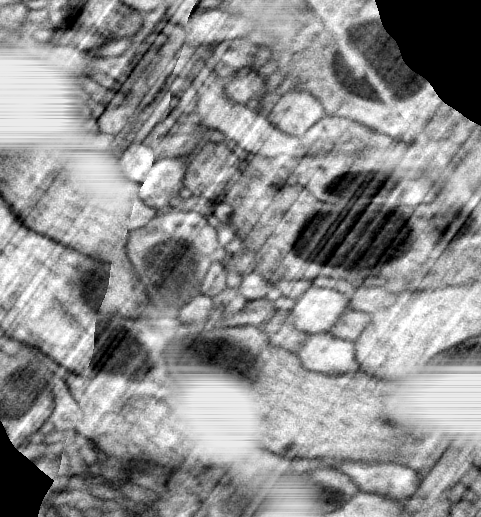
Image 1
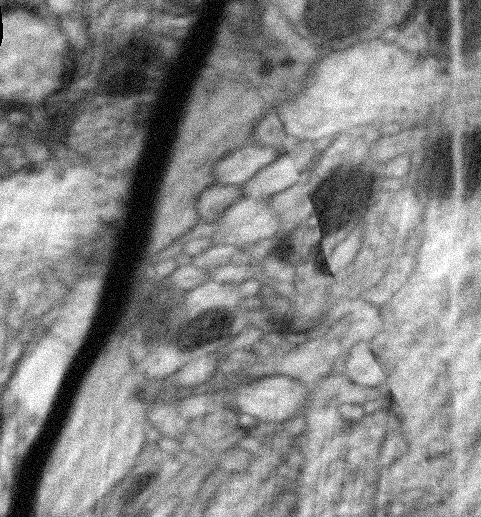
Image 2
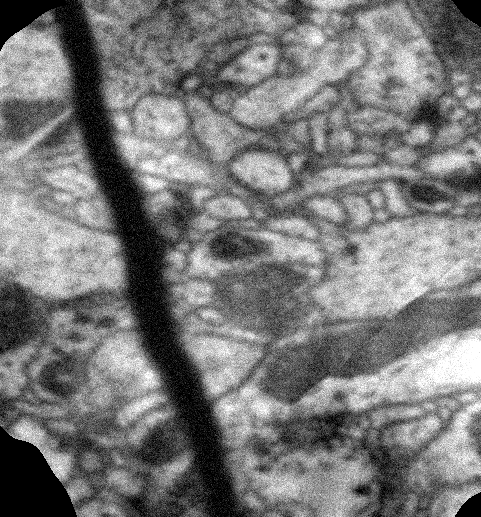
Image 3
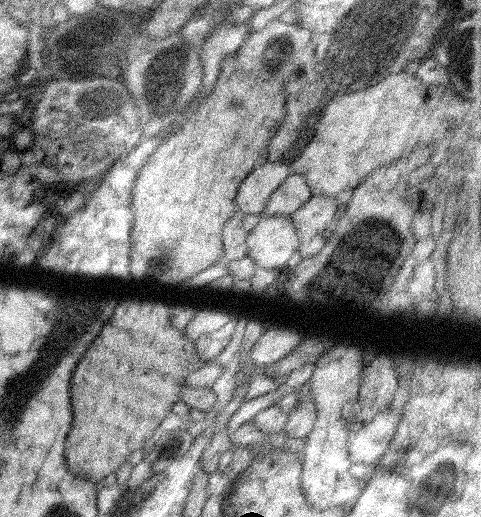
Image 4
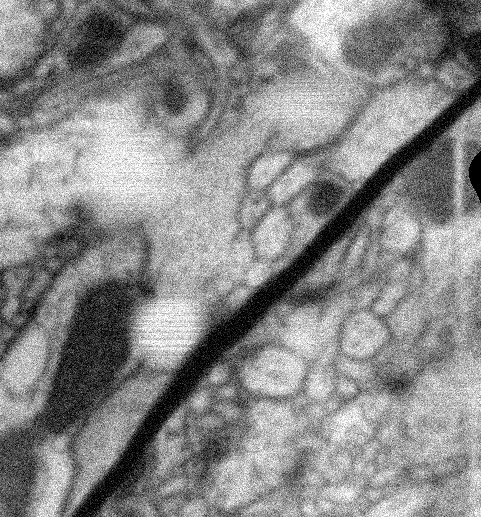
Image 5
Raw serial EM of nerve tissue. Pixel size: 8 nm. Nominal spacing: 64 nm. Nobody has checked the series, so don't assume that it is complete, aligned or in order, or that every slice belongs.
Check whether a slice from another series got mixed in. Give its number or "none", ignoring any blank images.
none

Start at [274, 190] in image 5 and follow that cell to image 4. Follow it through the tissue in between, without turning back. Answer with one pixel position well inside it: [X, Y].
[294, 192]

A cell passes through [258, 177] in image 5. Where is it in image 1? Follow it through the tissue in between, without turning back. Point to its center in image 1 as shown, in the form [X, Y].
[324, 352]

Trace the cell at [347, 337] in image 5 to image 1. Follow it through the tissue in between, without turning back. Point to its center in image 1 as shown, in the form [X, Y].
[294, 111]

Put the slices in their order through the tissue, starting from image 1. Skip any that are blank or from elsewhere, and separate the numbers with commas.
1, 4, 3, 2, 5

